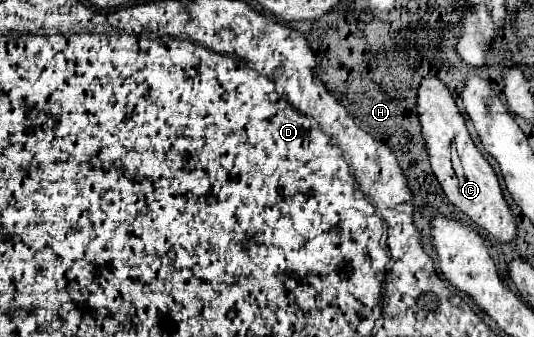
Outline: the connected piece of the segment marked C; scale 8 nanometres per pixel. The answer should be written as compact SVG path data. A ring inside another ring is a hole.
M425 77L417 89L417 115L421 123L421 137L429 155L431 169L445 191L447 199L465 215L471 217L479 227L495 235L499 241L511 241L517 237L515 217L505 203L499 179L491 169L489 161L475 147L461 111L455 105L455 97L443 81L437 77Z

